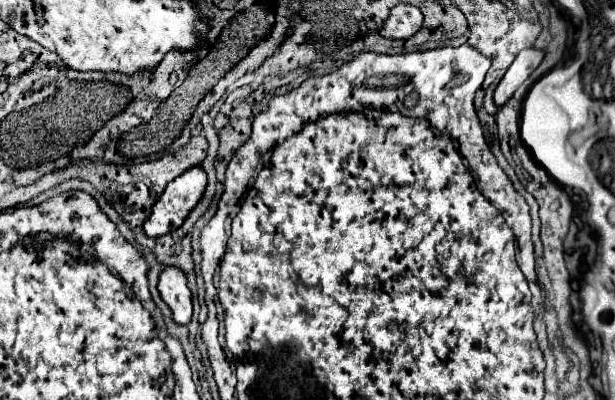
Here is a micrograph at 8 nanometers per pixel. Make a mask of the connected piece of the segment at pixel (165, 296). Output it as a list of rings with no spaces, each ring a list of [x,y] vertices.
[[[163,269],[159,275],[159,295],[169,305],[173,321],[177,325],[187,325],[191,321],[191,291],[187,287],[187,277],[179,269]]]

